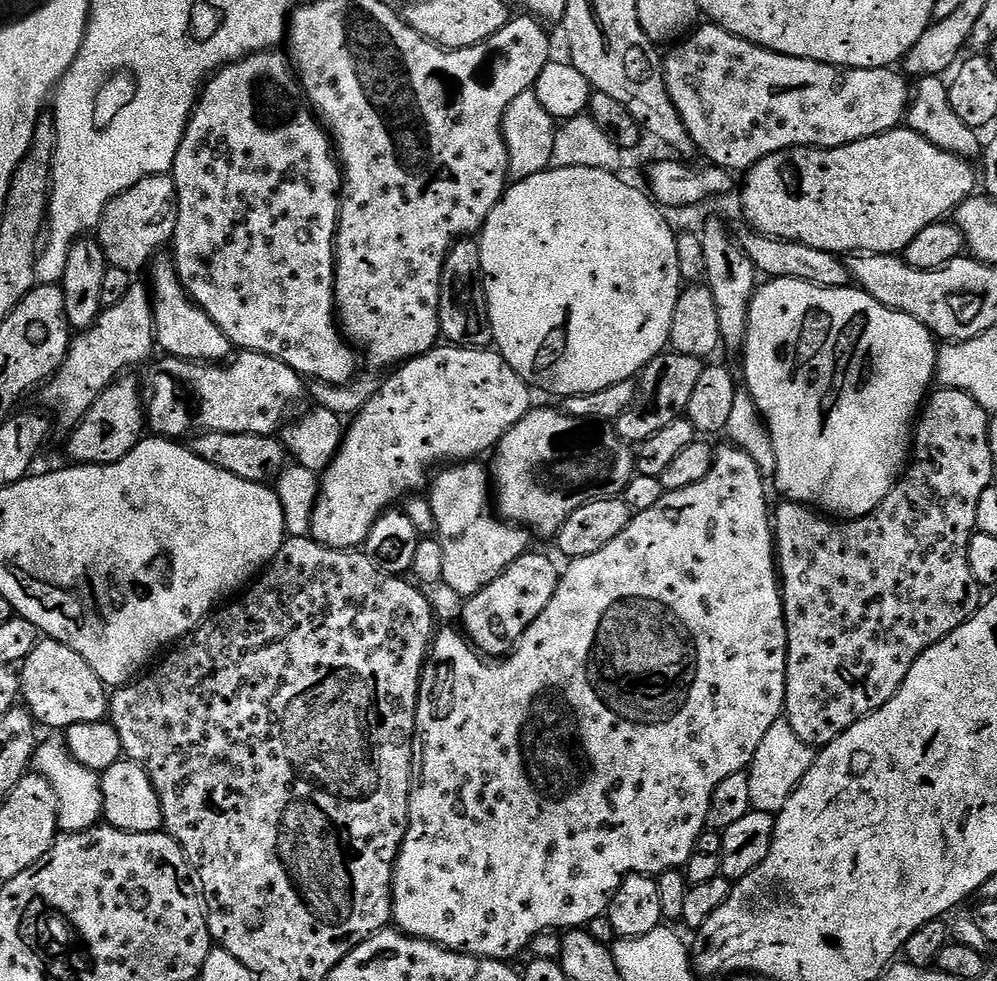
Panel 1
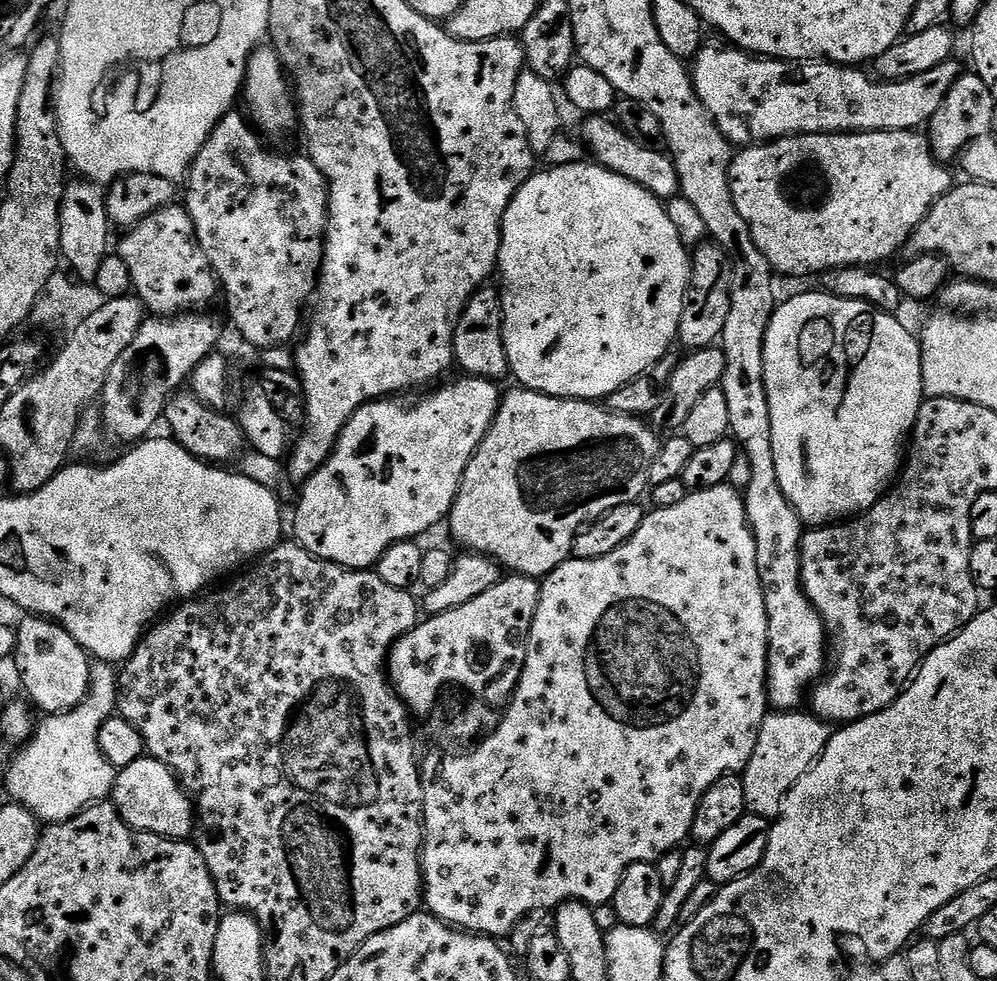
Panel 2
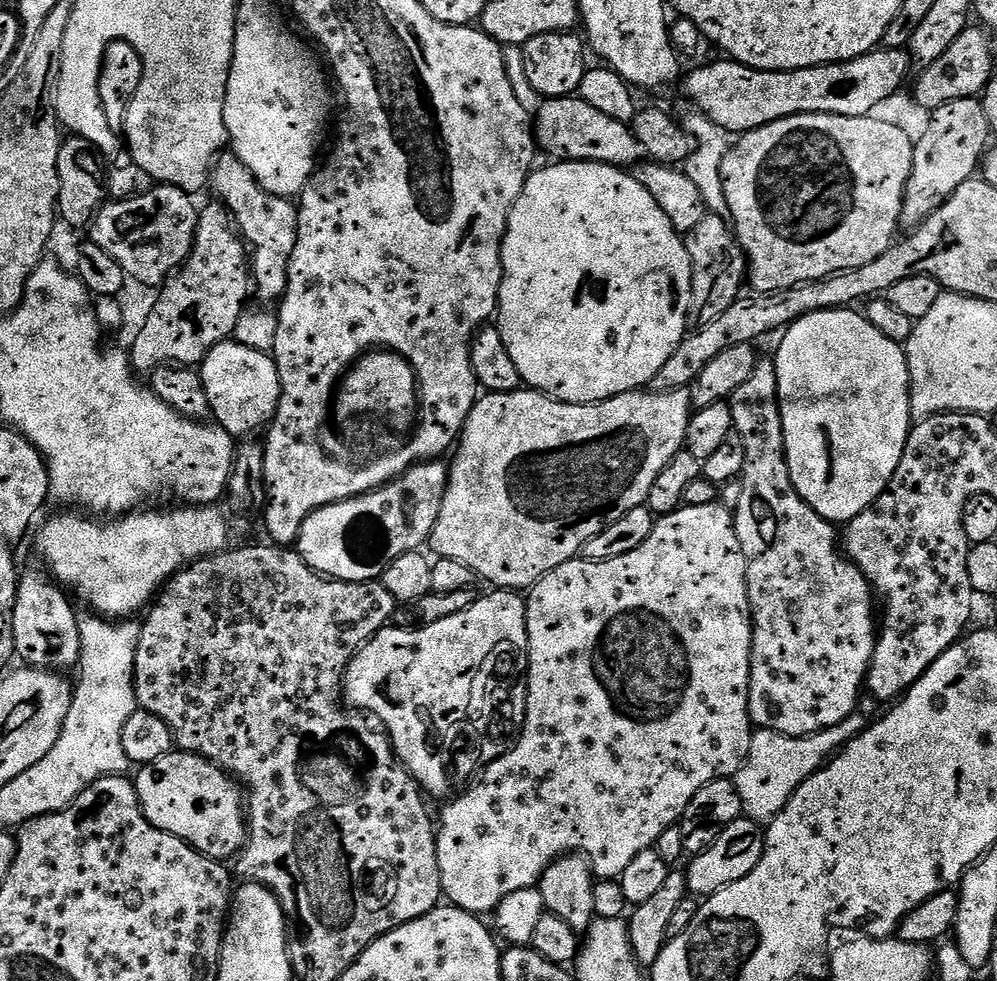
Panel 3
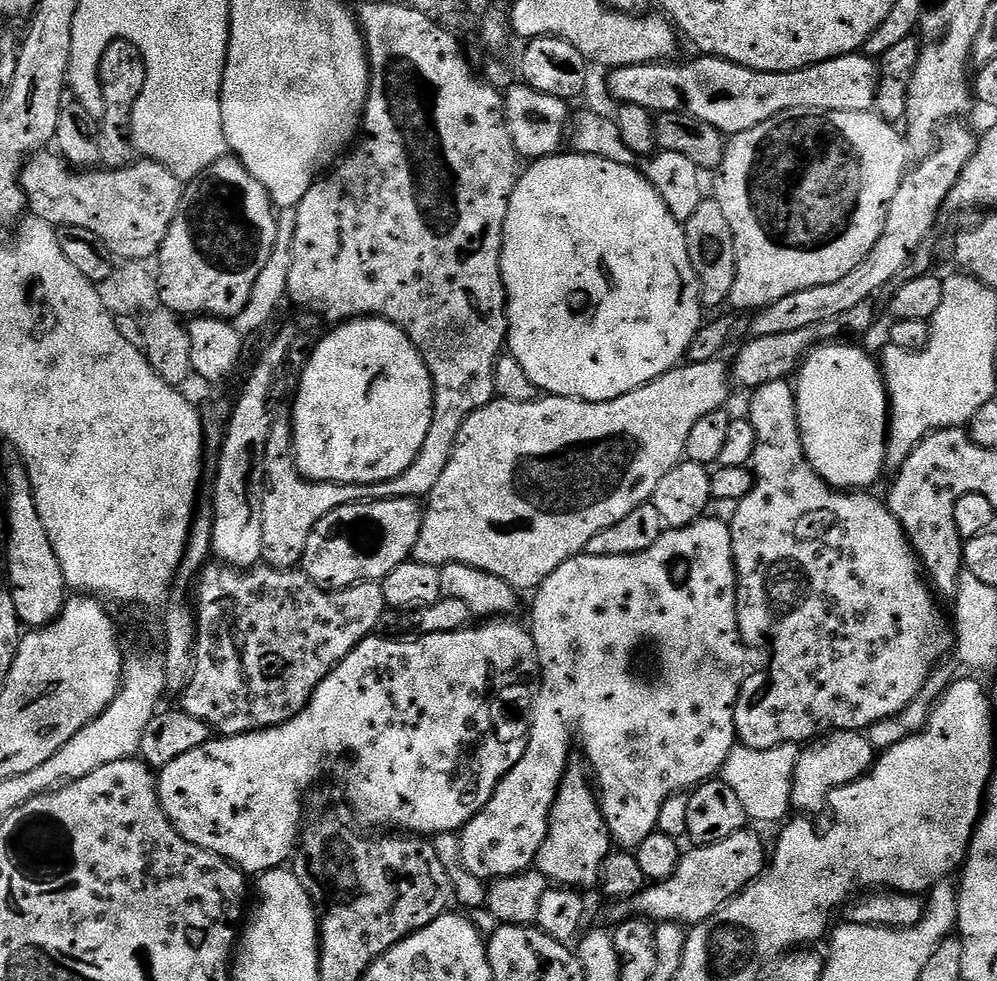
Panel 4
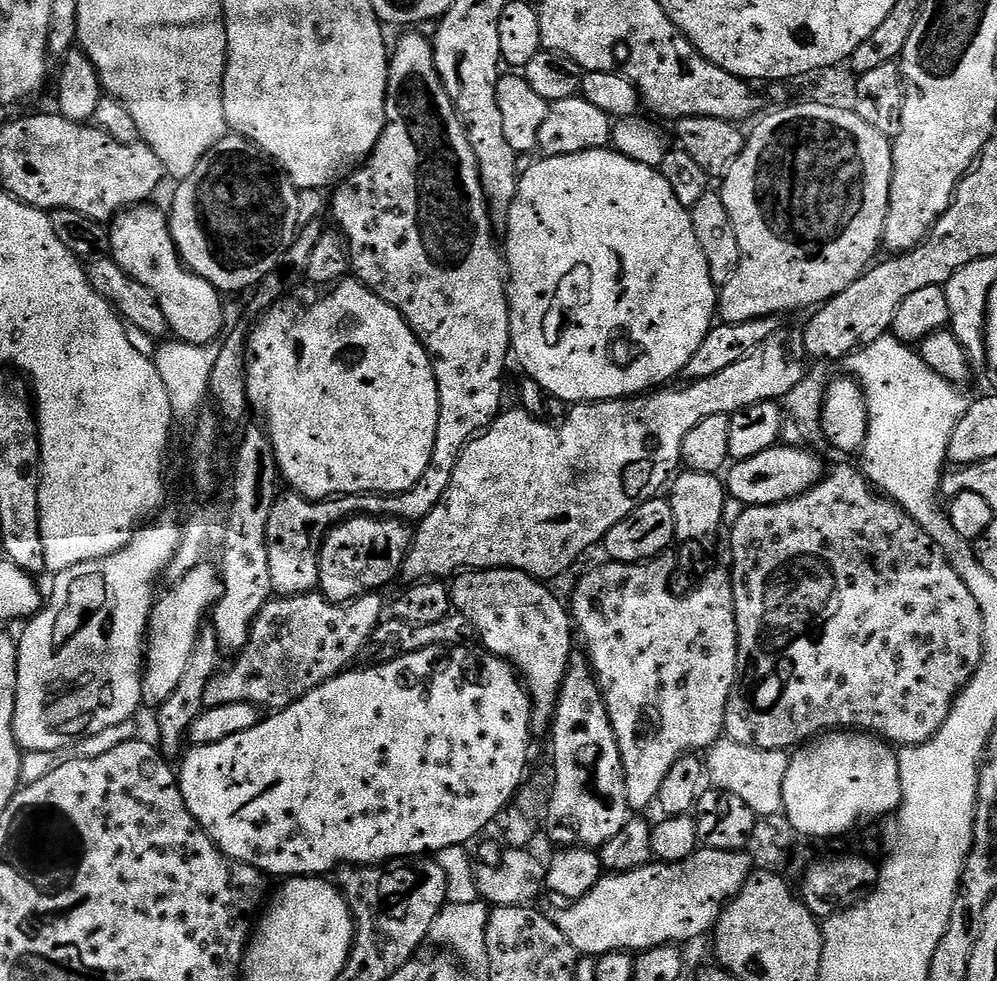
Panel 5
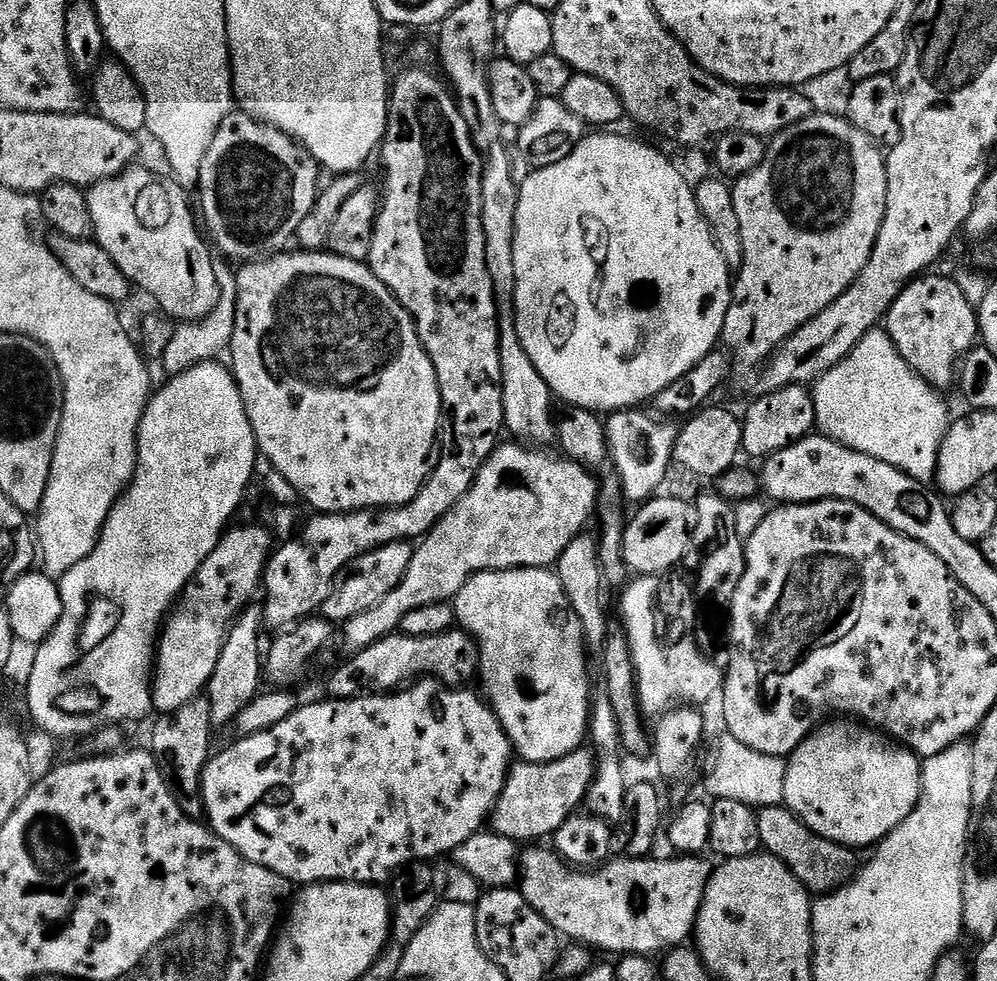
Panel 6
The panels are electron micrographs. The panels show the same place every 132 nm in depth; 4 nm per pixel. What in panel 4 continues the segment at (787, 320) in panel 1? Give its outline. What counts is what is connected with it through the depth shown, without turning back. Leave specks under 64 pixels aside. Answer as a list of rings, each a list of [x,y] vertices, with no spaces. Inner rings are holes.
[[[824,342],[804,357],[794,380],[798,426],[810,466],[828,485],[837,490],[868,490],[886,472],[890,403],[881,365],[860,348],[844,342]]]

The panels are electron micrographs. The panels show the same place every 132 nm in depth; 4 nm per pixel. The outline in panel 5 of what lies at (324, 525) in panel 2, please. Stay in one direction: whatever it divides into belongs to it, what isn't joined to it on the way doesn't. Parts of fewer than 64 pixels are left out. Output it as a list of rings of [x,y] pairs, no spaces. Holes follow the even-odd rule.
[[[363,514],[345,519],[329,530],[324,545],[320,547],[320,595],[332,604],[345,604],[359,596],[384,590],[380,588],[401,575],[413,539],[413,529],[402,520],[385,520]]]

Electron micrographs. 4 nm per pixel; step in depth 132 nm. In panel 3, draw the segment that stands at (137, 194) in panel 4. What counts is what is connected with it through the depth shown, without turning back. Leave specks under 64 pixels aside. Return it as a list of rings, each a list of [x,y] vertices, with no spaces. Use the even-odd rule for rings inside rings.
[[[161,183],[149,188],[141,196],[109,199],[92,218],[91,243],[102,246],[102,250],[106,250],[106,254],[110,254],[110,258],[114,258],[118,266],[122,266],[125,277],[132,277],[151,286],[163,285],[164,281],[188,259],[194,246],[198,208],[197,205],[192,205],[192,200],[193,197],[181,188]]]

